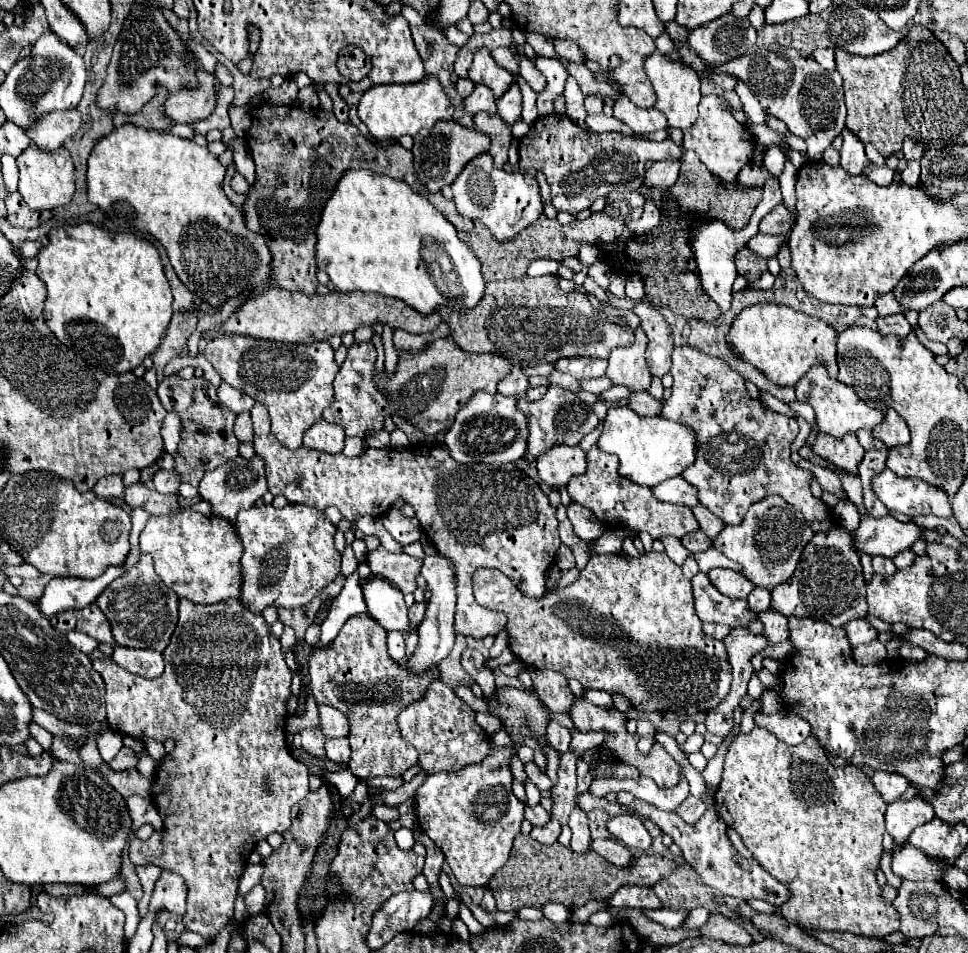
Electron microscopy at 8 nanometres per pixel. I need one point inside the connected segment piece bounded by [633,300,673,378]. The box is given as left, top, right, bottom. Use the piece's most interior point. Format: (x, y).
(658, 356)

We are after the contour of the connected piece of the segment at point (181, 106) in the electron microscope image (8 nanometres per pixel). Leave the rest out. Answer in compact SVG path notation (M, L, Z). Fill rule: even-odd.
M197 66L197 88L181 88L171 94L165 104L165 114L177 124L191 124L193 120L207 118L217 104L217 76L207 72L203 66Z

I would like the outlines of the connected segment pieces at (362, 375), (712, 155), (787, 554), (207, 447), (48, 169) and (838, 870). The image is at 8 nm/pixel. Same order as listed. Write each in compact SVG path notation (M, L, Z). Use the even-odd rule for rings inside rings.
M355 342L347 350L347 360L343 362L341 370L333 380L333 404L323 410L323 420L341 426L347 436L367 438L371 432L383 428L383 420L389 414L385 398L381 398L381 392L373 386L371 380L375 370L375 360L377 360L377 350L371 342Z
M703 96L699 102L699 118L697 124L684 130L683 149L697 152L699 160L709 168L711 174L731 180L743 168L743 162L751 162L753 156L753 136L751 132L739 124L725 106L721 96Z
M777 496L763 498L753 504L745 514L739 526L725 526L713 540L713 546L719 548L729 560L741 564L741 574L751 580L755 586L773 590L775 586L787 582L799 562L805 542L813 536L805 518L791 510L791 506Z
M177 374L165 376L157 388L159 400L167 412L177 412L181 418L181 442L177 452L187 460L187 464L195 470L215 470L227 460L239 456L237 438L233 438L233 422L235 414L221 406L217 398L217 390L203 378L189 378L183 380Z
M29 146L19 158L19 194L27 202L31 210L53 210L59 206L67 206L75 194L75 176L73 176L73 160L65 148L53 152L39 150L37 146Z
M753 728L751 734L747 736L739 736L737 740L733 740L733 744L729 746L729 752L725 756L725 764L723 764L723 776L721 776L721 784L719 790L715 794L715 808L719 812L719 816L725 820L725 824L729 828L735 828L737 834L743 838L743 844L755 854L755 858L759 860L759 864L779 882L785 882L791 888L791 900L785 902L785 906L781 906L781 914L787 918L787 922L797 922L799 926L805 928L815 928L815 930L839 930L839 932L851 932L857 936L887 936L891 932L899 930L899 914L897 910L893 910L893 906L889 902L881 900L881 888L875 880L875 874L867 870L867 866L877 864L879 862L879 854L881 854L881 840L885 834L885 824L883 824L883 814L887 810L887 804L881 802L881 798L877 798L877 794L873 794L873 786L869 782L869 776L863 770L857 770L855 766L845 766L845 768L835 768L825 754L821 754L821 750L817 750L817 742L813 742L813 736L809 736L801 746L789 746L785 742L781 742L777 736L769 734L763 728Z

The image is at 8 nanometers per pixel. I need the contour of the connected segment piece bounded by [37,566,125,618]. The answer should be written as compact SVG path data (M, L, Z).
M123 566L107 568L99 578L51 578L43 594L37 598L37 608L45 618L65 610L81 610L97 600L97 596L123 574Z

